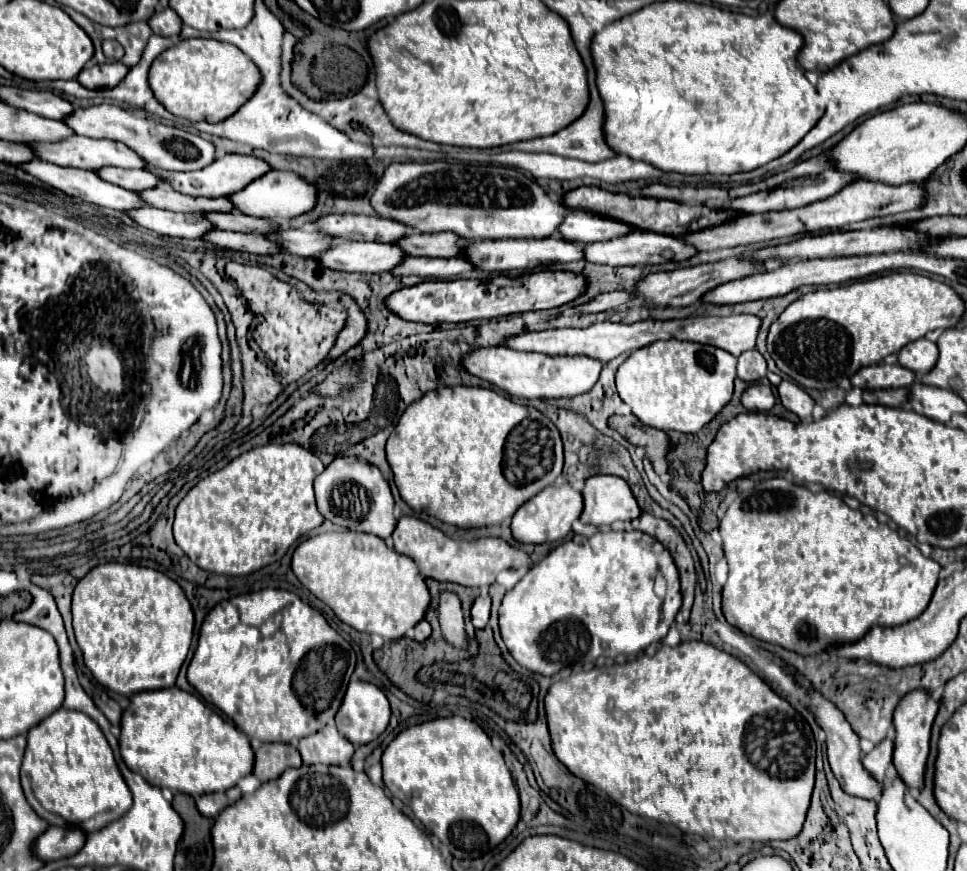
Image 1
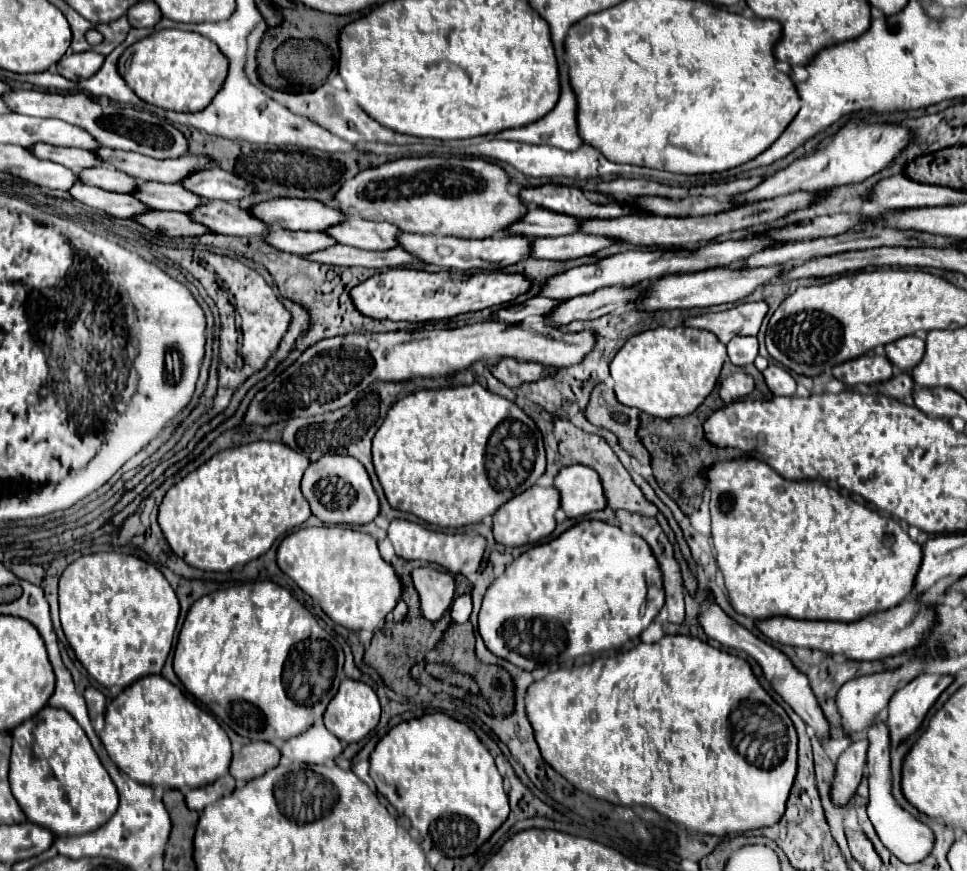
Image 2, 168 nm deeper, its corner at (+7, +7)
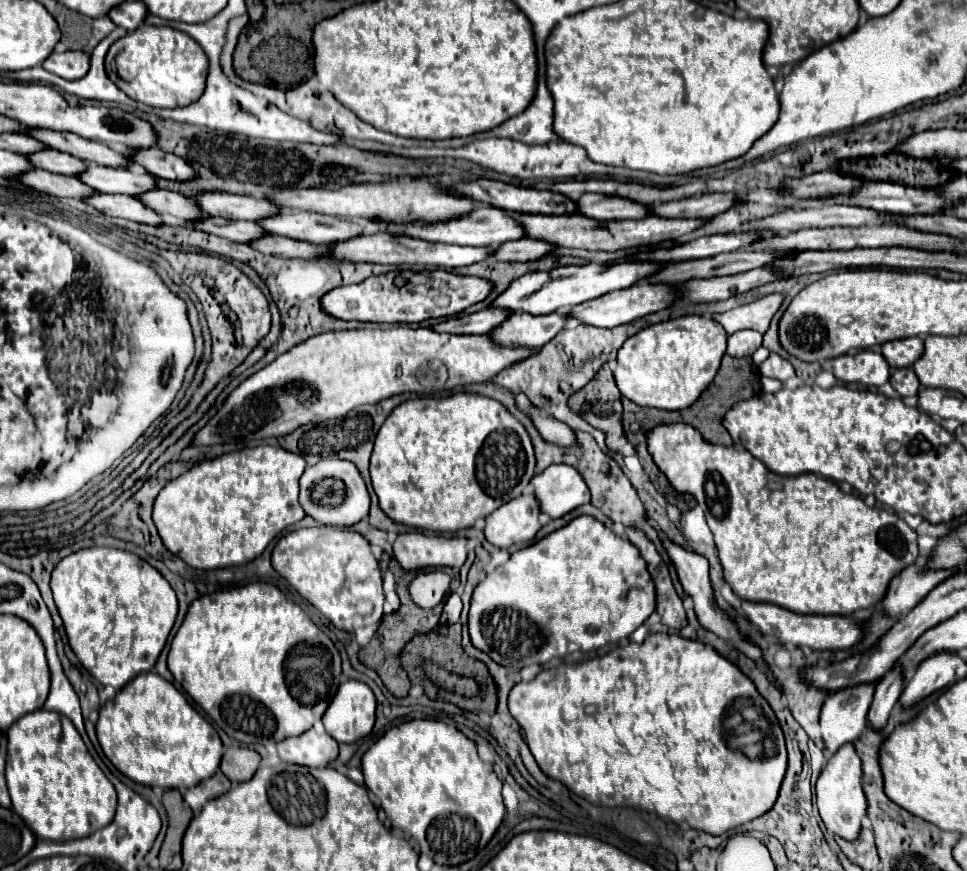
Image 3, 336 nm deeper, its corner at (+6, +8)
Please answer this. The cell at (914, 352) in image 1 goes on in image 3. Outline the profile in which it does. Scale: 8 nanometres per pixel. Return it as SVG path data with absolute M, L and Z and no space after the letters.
M903 338L883 344L883 356L891 368L909 368L923 354L923 338Z

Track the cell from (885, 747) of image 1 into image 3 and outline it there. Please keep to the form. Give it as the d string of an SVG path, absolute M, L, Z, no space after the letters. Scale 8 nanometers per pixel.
M845 744L843 748L839 748L827 762L827 766L823 768L817 786L815 786L815 794L817 794L817 808L819 808L819 816L825 822L827 832L837 834L845 840L855 840L859 830L861 830L861 820L865 818L865 796L861 790L861 758L855 750L853 744Z

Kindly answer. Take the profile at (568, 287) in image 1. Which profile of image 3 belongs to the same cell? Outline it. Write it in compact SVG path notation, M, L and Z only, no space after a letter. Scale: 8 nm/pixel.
M405 270L403 276L409 280L403 288L395 288L393 286L393 278L395 272L387 272L381 276L371 276L359 284L349 284L349 286L339 286L335 290L329 292L329 296L323 298L323 306L327 308L327 312L331 312L331 316L339 316L341 320L363 320L363 322L423 322L429 318L441 318L441 316L453 316L463 312L465 308L485 300L491 290L493 284L485 278L475 278L475 276L459 276L459 274L451 274L445 270L435 270L435 272L423 272L423 276L429 276L427 282L417 282L417 274L421 272L413 272L413 270Z

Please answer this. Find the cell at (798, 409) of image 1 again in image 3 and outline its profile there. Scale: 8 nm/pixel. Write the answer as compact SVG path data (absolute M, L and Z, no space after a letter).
M771 354L771 356L759 366L759 370L761 370L763 376L775 378L775 380L779 380L779 382L787 382L791 376L795 376L793 366L791 366L785 358L781 358L781 356L777 356L777 354Z

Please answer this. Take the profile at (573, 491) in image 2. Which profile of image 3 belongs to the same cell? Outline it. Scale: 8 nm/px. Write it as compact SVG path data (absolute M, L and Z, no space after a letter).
M567 464L547 468L537 474L531 484L535 486L535 496L541 502L543 512L551 518L561 518L577 506L591 502L591 492L583 476Z

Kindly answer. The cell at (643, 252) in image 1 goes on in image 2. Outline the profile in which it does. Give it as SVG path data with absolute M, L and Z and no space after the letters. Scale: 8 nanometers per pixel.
M560 235L560 237L536 237L530 241L530 257L534 259L550 259L550 261L566 261L584 255L594 255L596 251L614 245L608 237L598 235Z

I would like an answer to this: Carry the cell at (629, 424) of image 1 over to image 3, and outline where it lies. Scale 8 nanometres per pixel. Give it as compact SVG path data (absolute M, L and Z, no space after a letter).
M607 364L595 374L595 380L591 380L591 384L583 386L579 392L575 392L569 398L569 406L571 406L573 412L577 412L593 428L599 428L599 430L603 430L607 434L607 446L611 450L619 450L623 454L637 454L635 446L625 438L625 432L623 432L623 404L621 404L621 394L619 394L619 390L615 386L613 374L611 374L611 370L609 370Z

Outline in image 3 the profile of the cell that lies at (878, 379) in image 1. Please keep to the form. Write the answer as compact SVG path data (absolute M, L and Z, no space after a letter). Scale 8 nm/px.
M863 350L857 354L837 356L833 360L833 374L845 384L861 382L865 386L883 386L889 382L889 364L881 354Z

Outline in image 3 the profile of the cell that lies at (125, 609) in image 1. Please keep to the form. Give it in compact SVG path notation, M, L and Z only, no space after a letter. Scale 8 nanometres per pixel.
M85 548L63 558L51 574L51 590L69 644L83 668L101 684L121 690L137 674L151 672L165 648L169 632L177 618L177 596L169 582L145 560L131 552L115 548Z

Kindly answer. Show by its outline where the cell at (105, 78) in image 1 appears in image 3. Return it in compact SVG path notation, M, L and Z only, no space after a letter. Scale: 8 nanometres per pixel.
M67 50L63 54L53 52L45 62L43 68L53 72L65 80L79 80L89 72L89 54L79 50Z

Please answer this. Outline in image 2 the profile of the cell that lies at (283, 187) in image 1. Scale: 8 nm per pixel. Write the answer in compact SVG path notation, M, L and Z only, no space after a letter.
M206 167L190 173L190 177L182 179L182 187L192 191L194 195L222 201L238 201L254 193L250 183L216 167Z

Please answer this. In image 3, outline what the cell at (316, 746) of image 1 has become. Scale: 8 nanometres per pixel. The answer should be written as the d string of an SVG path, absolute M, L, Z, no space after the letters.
M307 730L301 736L281 740L277 744L277 752L283 762L311 766L311 764L329 764L331 760L335 760L339 746L329 734Z

